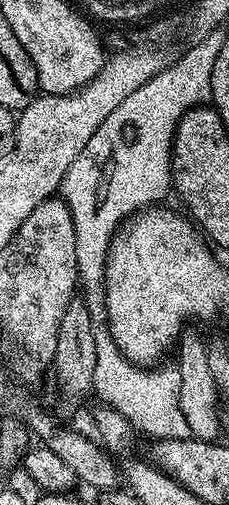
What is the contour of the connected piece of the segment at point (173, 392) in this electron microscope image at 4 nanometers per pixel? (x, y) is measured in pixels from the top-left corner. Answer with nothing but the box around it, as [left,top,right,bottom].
[93,329,190,439]

